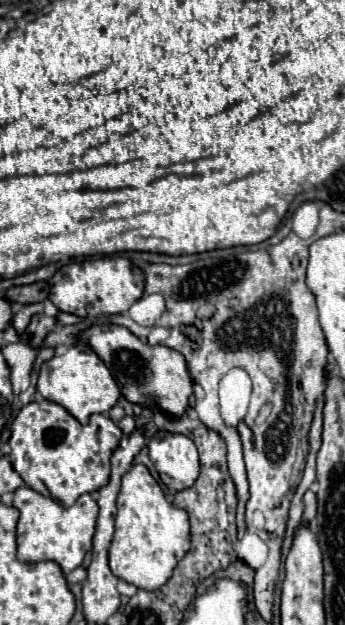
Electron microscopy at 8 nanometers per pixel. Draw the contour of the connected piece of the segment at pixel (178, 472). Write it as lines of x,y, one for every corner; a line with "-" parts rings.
158,431
148,441
148,449
152,463
168,489
188,489
188,485
196,481
200,473
198,451
188,437

